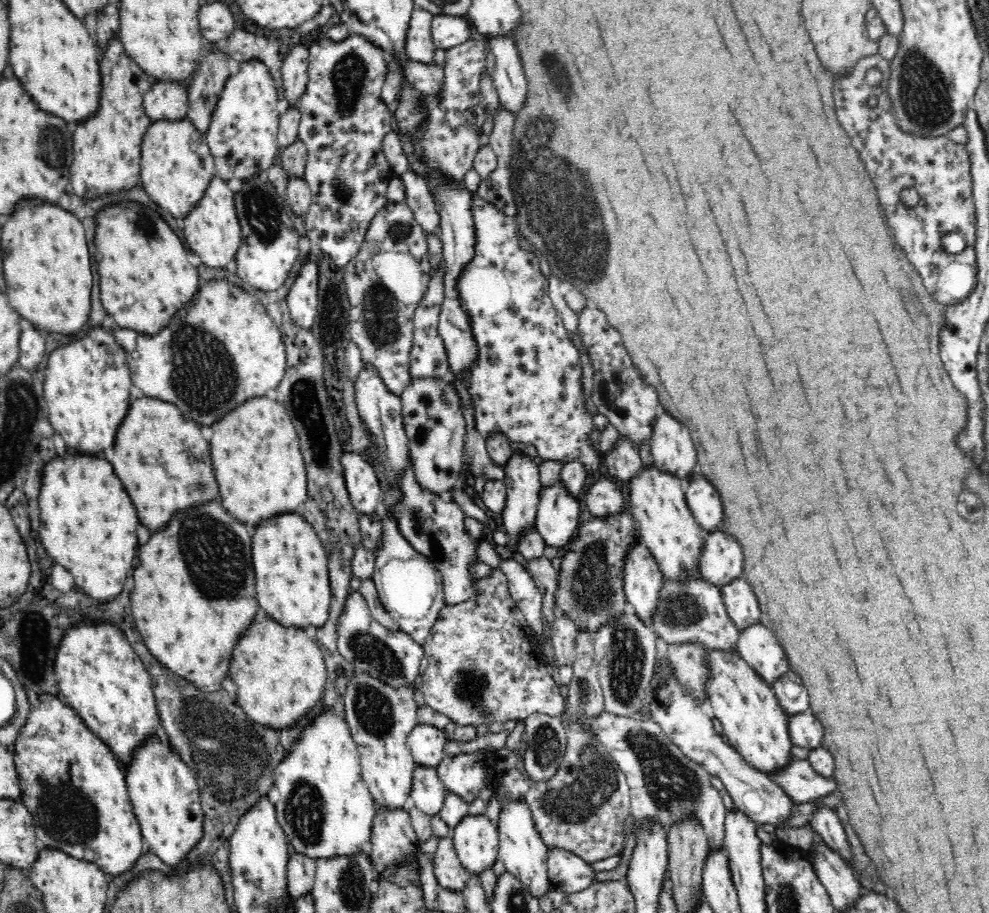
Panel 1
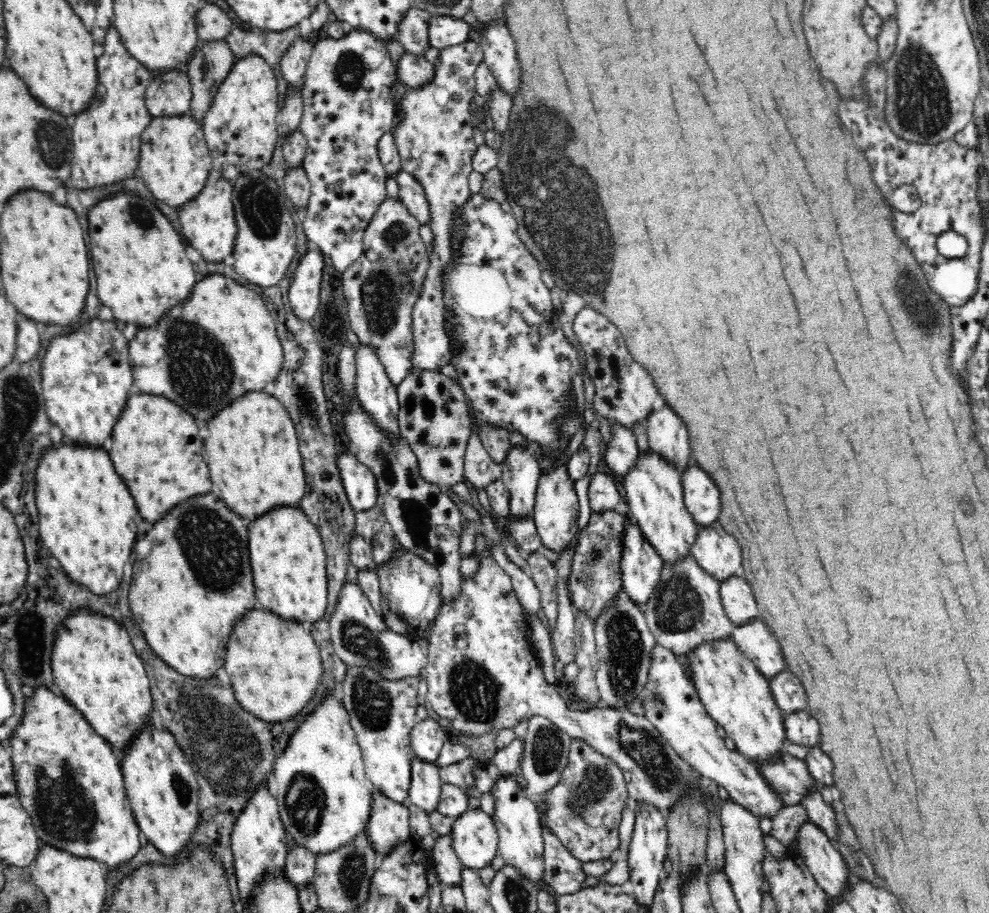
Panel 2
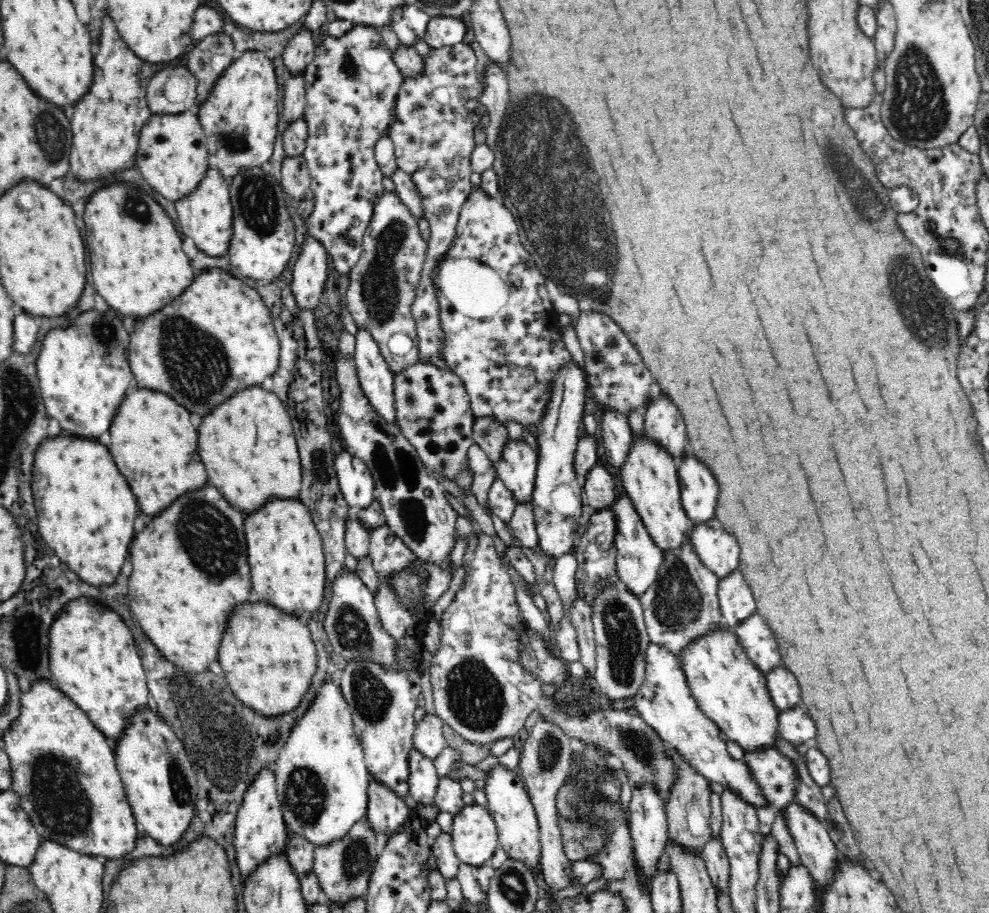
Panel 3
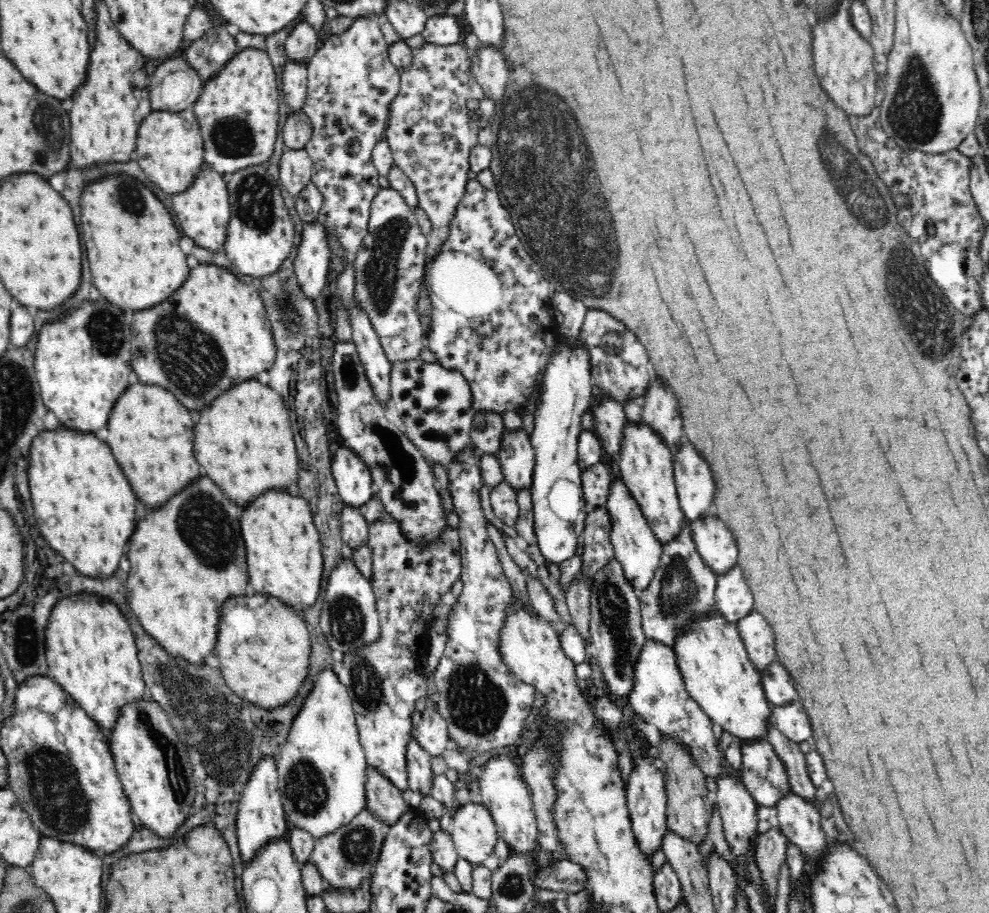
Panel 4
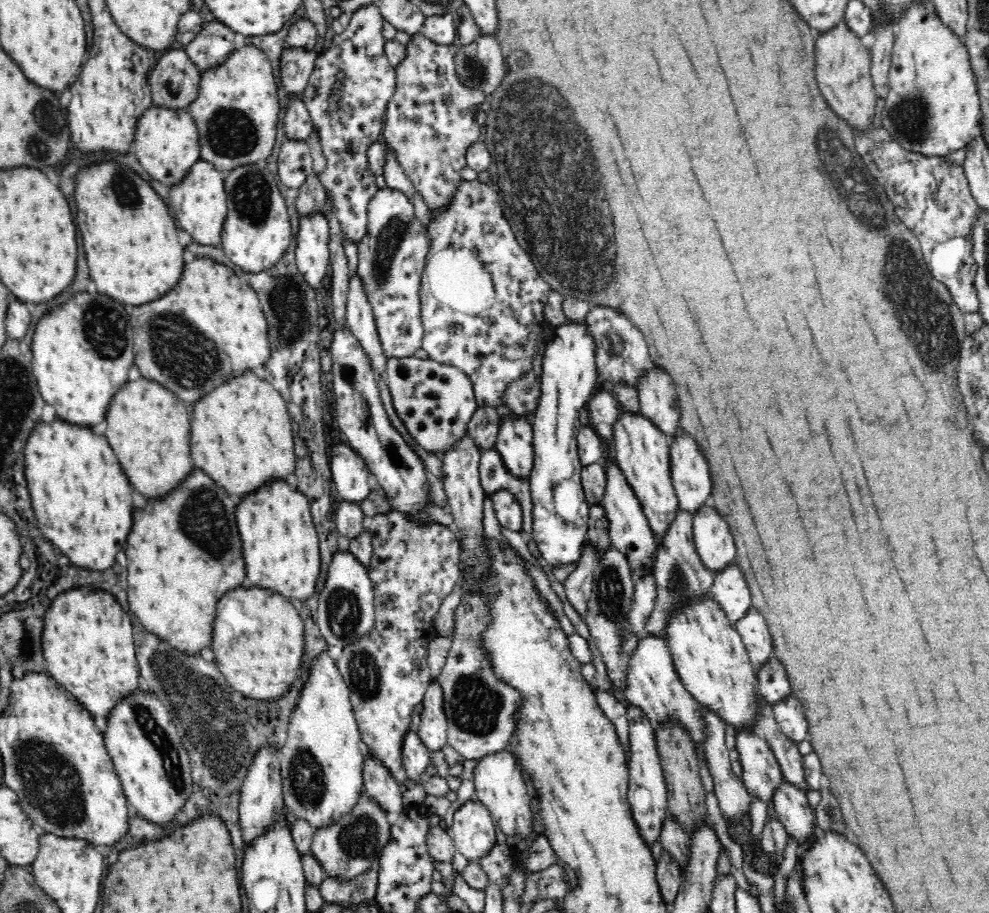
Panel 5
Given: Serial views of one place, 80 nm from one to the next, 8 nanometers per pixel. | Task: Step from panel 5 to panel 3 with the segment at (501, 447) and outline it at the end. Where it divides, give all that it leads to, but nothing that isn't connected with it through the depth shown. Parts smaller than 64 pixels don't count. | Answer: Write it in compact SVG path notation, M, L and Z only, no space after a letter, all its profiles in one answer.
M509 439L501 458L494 465L497 478L511 490L516 506L531 504L538 468L537 449L530 447L523 439Z

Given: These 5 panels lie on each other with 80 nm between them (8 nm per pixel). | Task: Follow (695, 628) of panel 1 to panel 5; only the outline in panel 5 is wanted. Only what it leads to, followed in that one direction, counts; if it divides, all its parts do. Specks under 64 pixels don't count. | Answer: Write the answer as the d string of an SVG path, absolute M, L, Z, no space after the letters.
M678 510L676 522L670 531L660 539L657 560L651 573L656 587L654 607L645 618L643 624L644 634L666 639L668 620L674 612L682 612L695 601L711 597L712 584L715 573L703 565L693 540L693 515Z

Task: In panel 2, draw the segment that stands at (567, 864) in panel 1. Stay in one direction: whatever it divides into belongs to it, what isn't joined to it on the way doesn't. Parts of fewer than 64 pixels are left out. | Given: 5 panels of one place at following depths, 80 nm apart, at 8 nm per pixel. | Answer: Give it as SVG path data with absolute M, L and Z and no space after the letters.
M542 826L544 844L545 884L556 895L574 894L584 888L586 871L582 860L572 856L549 830Z

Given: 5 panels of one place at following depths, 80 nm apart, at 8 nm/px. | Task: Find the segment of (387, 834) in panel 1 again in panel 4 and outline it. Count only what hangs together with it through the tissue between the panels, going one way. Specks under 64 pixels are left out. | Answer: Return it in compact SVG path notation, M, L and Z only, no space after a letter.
M368 766L366 782L366 811L374 815L382 824L392 827L396 824L409 806L402 798L402 791L379 774L375 768Z

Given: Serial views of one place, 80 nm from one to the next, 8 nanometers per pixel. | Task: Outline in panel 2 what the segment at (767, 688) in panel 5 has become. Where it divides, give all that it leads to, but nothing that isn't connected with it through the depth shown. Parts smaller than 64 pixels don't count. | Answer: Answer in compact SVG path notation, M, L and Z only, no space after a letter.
M782 672L770 679L769 683L776 704L783 710L784 714L804 711L806 708L806 690L794 674Z

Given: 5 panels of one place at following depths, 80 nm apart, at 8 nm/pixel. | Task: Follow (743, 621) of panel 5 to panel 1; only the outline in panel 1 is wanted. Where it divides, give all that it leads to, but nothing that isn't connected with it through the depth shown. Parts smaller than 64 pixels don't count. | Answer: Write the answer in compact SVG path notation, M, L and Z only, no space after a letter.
M761 622L740 631L736 651L748 667L770 687L790 670L784 648Z

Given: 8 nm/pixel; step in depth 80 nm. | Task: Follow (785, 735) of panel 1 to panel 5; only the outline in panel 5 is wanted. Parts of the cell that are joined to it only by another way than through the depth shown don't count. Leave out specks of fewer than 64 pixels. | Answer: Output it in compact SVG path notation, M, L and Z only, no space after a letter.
M711 598L695 601L668 620L666 639L675 668L686 690L721 722L739 732L757 731L756 720L765 700L758 692L758 671L753 668L734 623Z

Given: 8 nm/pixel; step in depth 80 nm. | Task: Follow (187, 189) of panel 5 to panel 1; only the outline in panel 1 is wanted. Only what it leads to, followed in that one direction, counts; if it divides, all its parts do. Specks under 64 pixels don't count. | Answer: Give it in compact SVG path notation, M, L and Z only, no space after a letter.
M217 174L212 178L204 196L189 216L186 216L183 233L189 250L200 256L204 266L224 270L232 260L236 260L236 254L242 246L242 229L236 212L234 194L228 188L227 181Z

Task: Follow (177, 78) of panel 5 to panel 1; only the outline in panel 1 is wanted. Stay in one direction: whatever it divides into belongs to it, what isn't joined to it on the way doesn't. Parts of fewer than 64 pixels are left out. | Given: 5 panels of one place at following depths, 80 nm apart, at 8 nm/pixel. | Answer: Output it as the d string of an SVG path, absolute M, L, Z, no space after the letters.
M154 82L143 95L146 115L153 122L185 120L189 109L188 91L178 83Z

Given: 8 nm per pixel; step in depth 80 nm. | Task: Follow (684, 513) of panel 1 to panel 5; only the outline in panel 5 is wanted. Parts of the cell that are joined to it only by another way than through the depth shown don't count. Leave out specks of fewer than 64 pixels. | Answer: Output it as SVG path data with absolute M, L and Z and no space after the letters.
M620 410L620 420L614 426L614 463L619 466L627 483L642 505L649 525L658 539L664 538L678 516L679 502L672 484L670 468L670 438L660 432L639 413Z

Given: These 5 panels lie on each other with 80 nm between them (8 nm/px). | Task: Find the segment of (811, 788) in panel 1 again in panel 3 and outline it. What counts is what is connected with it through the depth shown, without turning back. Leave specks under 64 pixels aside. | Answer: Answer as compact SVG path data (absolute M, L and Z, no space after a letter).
M776 747L763 752L746 752L746 760L752 775L758 779L771 807L776 810L789 808L796 802L796 788L800 782L798 763Z

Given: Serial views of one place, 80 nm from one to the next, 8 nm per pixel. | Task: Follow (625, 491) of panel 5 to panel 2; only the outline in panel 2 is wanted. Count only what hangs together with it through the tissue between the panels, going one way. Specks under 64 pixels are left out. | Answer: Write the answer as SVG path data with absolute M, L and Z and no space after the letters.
M631 522L626 526L625 549L621 559L623 592L636 607L642 609L655 594L664 565L656 551L643 540L638 527Z

